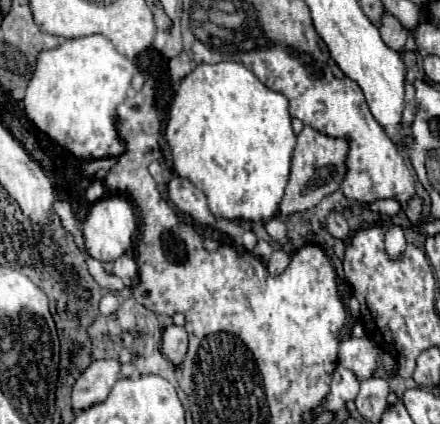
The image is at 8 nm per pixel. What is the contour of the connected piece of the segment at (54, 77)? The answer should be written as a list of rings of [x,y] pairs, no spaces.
[[[102,35],[68,39],[56,49],[42,51],[23,100],[28,119],[78,159],[94,161],[122,155],[124,141],[116,129],[116,107],[126,99],[130,81],[136,90],[143,86],[137,58],[122,57]]]

